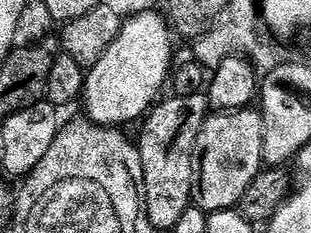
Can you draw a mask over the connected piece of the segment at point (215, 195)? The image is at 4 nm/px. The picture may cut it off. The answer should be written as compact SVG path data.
M253 109L240 111L218 111L209 113L197 131L197 159L201 162L201 175L195 179L195 203L205 210L205 213L233 209L240 204L244 193L252 185L259 168L262 166L260 145L260 117Z

